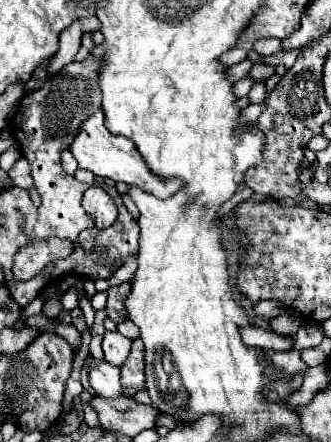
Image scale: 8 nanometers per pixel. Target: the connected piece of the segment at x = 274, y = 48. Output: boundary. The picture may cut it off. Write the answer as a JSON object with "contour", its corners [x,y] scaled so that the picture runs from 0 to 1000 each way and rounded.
{"contour":[[[828,84],[828,88],[779,88],[779,93],[767,97],[767,111],[773,111],[773,120],[785,120],[785,124],[822,124],[822,120],[858,115],[852,97],[858,97],[858,88],[840,88],[840,84]]]}

